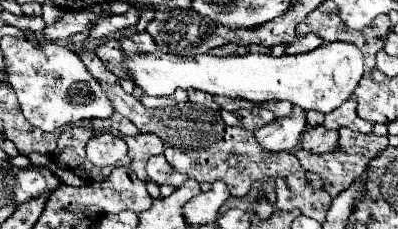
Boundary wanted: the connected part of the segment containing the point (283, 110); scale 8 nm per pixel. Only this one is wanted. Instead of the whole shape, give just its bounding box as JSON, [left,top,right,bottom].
[262,102,292,118]

